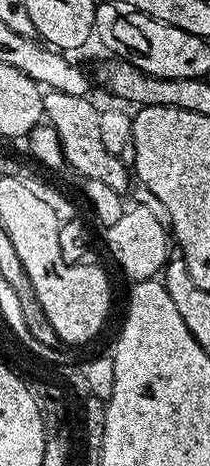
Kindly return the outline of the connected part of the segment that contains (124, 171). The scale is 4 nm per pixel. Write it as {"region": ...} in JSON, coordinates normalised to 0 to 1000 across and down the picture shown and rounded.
{"region":[[[233,193],[210,204],[214,242],[229,268],[262,275],[281,292],[281,309],[300,318],[310,356],[352,365],[352,376],[390,382],[433,380],[510,395],[514,401],[595,412],[624,391],[624,365],[610,354],[576,350],[581,341],[552,330],[510,326],[471,285],[471,249],[481,236],[443,230],[410,206],[338,206],[319,197]]]}

